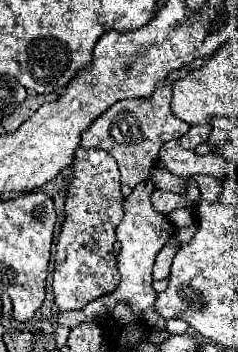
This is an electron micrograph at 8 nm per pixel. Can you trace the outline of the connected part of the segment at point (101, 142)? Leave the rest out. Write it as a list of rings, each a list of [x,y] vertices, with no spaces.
[[[158,82],[154,94],[148,98],[118,100],[102,116],[98,116],[96,122],[92,122],[92,126],[84,132],[80,146],[84,150],[100,148],[100,150],[106,150],[108,154],[112,154],[120,168],[120,182],[130,188],[134,188],[140,182],[150,180],[150,172],[158,162],[160,148],[166,142],[176,140],[182,134],[186,134],[190,128],[190,124],[184,124],[184,120],[180,120],[172,114],[170,100],[172,100],[170,82]]]

